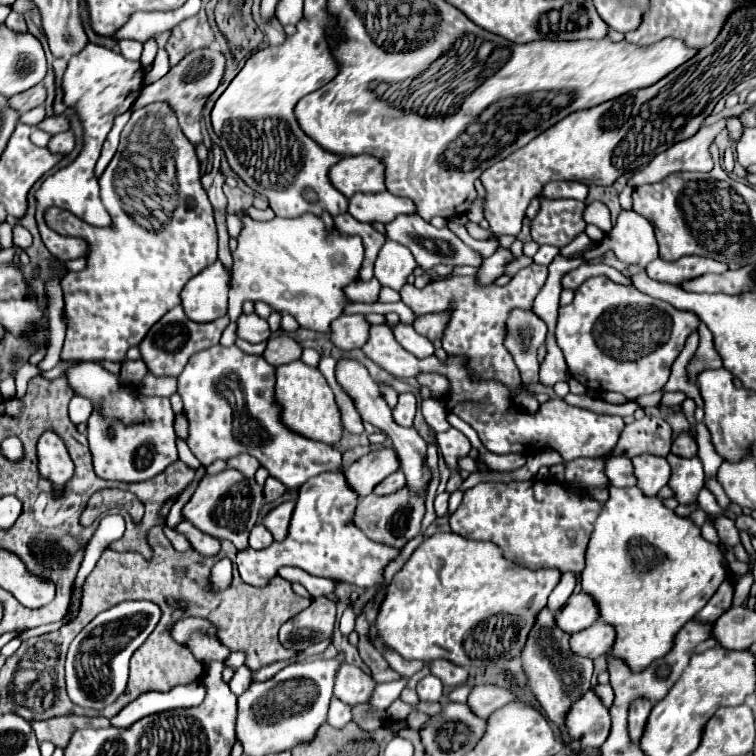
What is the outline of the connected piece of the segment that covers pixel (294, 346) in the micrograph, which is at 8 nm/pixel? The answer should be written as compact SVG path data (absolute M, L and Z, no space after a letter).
M277 336L277 338L269 338L267 348L263 352L263 358L271 364L271 366L281 366L281 364L289 364L299 360L301 356L301 346L291 338L291 336Z

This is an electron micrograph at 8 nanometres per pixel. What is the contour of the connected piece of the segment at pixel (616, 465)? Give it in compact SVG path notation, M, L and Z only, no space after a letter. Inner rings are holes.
M609 456L605 460L605 474L611 480L611 486L617 486L617 488L637 486L637 476L633 470L635 468L633 468L633 462L629 458Z

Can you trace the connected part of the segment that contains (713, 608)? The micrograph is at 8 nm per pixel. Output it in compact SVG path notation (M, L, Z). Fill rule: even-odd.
M725 564L725 570L727 570L727 578L725 582L719 586L719 590L713 594L713 598L705 604L705 608L695 616L697 622L715 622L723 612L727 612L731 608L731 602L733 602L733 580L731 580L731 570L729 566Z

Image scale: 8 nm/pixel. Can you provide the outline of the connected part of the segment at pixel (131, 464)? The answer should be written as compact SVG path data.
M141 396L141 400L145 402L145 410L149 414L149 422L145 426L125 426L123 422L117 422L115 418L101 418L99 414L91 414L89 418L89 428L87 428L87 440L89 440L89 448L91 448L91 456L93 456L93 466L95 466L95 474L99 478L105 480L117 480L117 482L143 482L149 480L157 474L161 474L171 462L177 460L177 448L175 448L175 430L173 430L173 420L175 414L171 410L169 398L145 398Z

